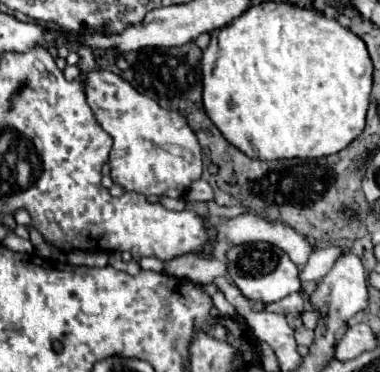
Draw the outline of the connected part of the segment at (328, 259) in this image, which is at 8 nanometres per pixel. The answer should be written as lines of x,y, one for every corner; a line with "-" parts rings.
330,245
326,249
316,249
312,253
312,257
308,259
308,265
302,267
300,279
302,281
320,281
344,253
350,253
350,251
344,247
336,247
336,245

